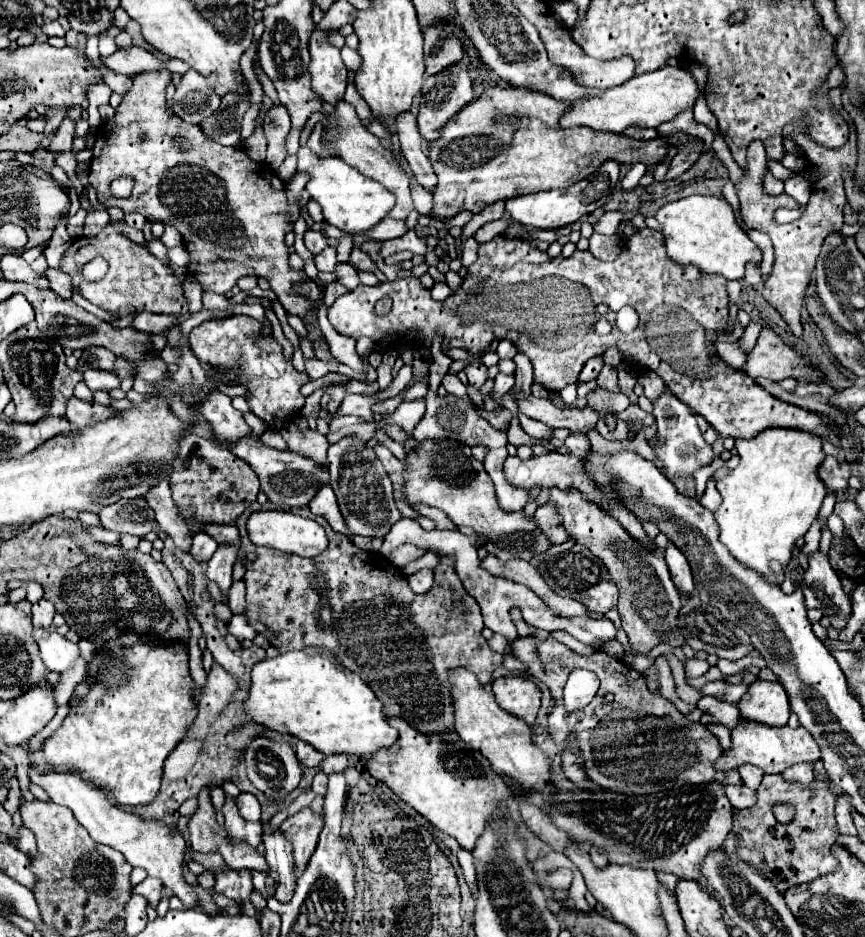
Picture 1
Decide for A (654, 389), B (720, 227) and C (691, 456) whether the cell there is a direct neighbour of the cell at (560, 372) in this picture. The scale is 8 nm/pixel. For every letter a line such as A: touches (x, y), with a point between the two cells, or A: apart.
A: touches (660, 377)
B: touches (673, 259)
C: touches (680, 400)

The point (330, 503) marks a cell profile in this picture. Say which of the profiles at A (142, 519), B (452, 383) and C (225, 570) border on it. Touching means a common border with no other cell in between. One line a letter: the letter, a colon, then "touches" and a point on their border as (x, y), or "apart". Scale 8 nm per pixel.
A: apart
B: apart
C: apart

